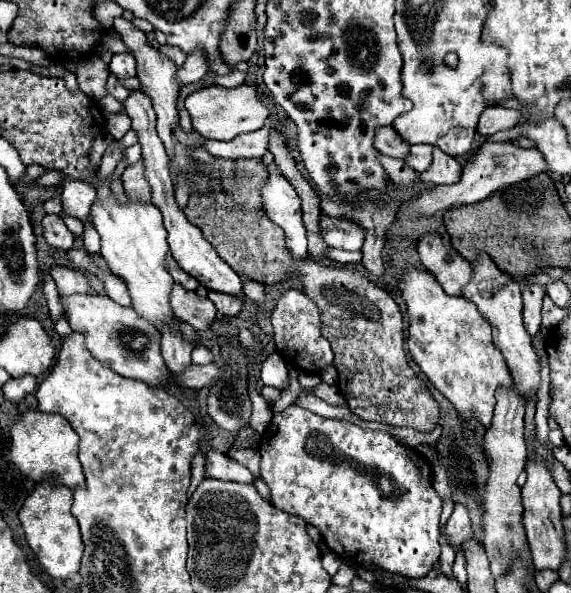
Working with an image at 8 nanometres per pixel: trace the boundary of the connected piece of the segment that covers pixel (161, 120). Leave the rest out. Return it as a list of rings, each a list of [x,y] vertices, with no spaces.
[[[117,17],[115,23],[113,23],[113,29],[121,35],[123,43],[133,51],[133,57],[137,59],[137,77],[139,77],[139,81],[141,81],[141,91],[143,91],[145,95],[149,95],[151,101],[153,101],[153,109],[155,109],[155,113],[157,113],[157,133],[159,133],[163,145],[165,145],[165,149],[167,149],[167,153],[169,153],[171,163],[173,163],[175,169],[179,171],[179,183],[177,183],[177,189],[175,189],[175,199],[177,199],[179,209],[185,209],[187,199],[189,199],[189,191],[191,191],[191,189],[189,189],[189,183],[193,183],[199,191],[205,191],[205,189],[207,189],[207,177],[195,177],[195,179],[191,179],[191,175],[187,173],[187,165],[193,163],[193,159],[185,155],[185,153],[189,151],[189,147],[185,147],[183,143],[179,143],[179,141],[173,137],[173,133],[171,133],[173,127],[179,123],[179,115],[177,115],[177,109],[175,109],[175,101],[177,101],[177,97],[179,97],[181,87],[179,87],[179,83],[175,83],[175,79],[173,79],[177,67],[173,65],[173,61],[169,61],[169,59],[167,59],[165,55],[161,55],[157,49],[153,49],[151,45],[147,45],[145,33],[139,31],[131,21],[125,21],[123,17]]]

